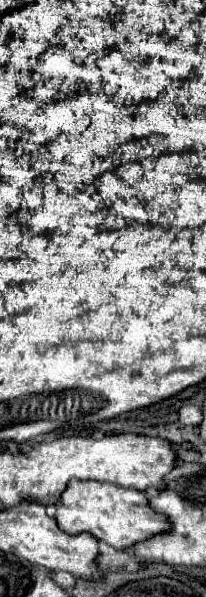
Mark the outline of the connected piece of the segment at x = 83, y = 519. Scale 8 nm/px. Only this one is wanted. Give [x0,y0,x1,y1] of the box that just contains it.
[57,483,171,549]

